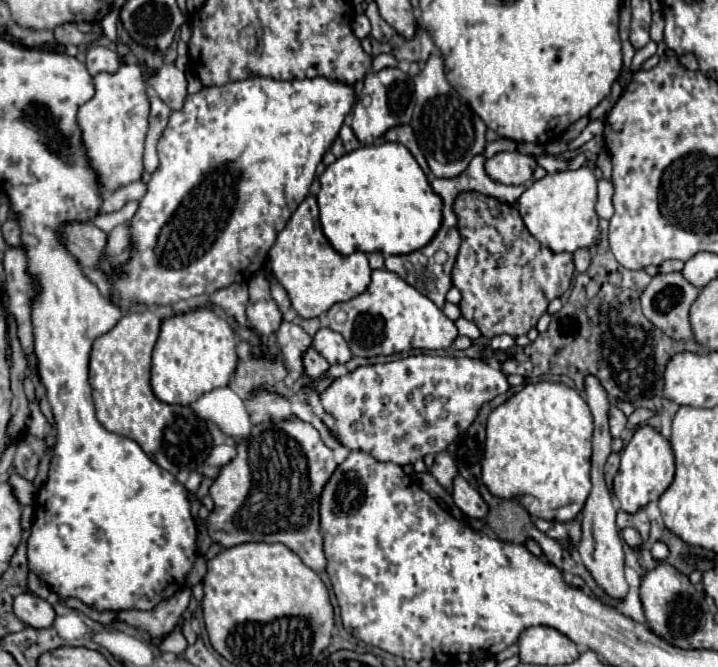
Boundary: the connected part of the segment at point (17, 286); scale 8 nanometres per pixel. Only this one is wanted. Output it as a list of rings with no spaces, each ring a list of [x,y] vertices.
[[[24,246],[8,248],[4,253],[3,266],[6,272],[6,294],[10,300],[8,312],[12,314],[18,326],[18,340],[22,352],[28,360],[28,370],[36,372],[36,354],[34,354],[34,334],[32,334],[32,300],[38,294],[38,284],[28,272],[28,256]]]

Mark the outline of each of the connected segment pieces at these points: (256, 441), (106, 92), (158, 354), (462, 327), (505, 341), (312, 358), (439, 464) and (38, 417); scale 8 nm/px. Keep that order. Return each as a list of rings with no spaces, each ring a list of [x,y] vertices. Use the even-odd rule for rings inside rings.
[[[276,422],[254,426],[246,444],[238,444],[238,456],[220,470],[220,476],[210,488],[210,496],[216,504],[210,512],[210,538],[222,548],[232,548],[244,542],[280,542],[288,546],[300,560],[314,572],[326,570],[326,558],[322,552],[320,534],[320,494],[336,470],[332,450],[322,442],[318,430],[306,422]]]
[[[140,64],[120,66],[118,74],[100,72],[94,76],[96,94],[80,106],[76,120],[82,130],[82,146],[90,160],[90,168],[98,176],[104,192],[116,192],[142,176],[144,138],[148,130],[148,70]]]
[[[210,308],[174,314],[162,320],[160,336],[152,350],[152,390],[166,404],[188,406],[202,394],[228,386],[236,362],[234,332],[222,314]]]
[[[466,318],[456,320],[456,328],[458,328],[458,334],[468,336],[470,340],[478,340],[478,338],[482,336],[482,334],[480,334],[480,330],[478,330],[478,326],[476,326],[474,322],[468,322]]]
[[[503,334],[500,336],[495,336],[490,341],[490,346],[496,351],[506,351],[515,345],[515,338]]]
[[[314,348],[306,350],[306,354],[304,354],[304,372],[310,378],[320,378],[328,368],[330,368],[330,364]]]
[[[448,452],[436,454],[436,460],[434,460],[434,466],[430,468],[430,474],[438,480],[438,484],[440,484],[448,494],[452,494],[452,482],[454,482],[454,478],[456,478],[458,470],[456,470],[456,464],[454,464],[454,460],[450,458]]]
[[[29,402],[29,410],[30,410],[30,426],[28,432],[38,438],[46,438],[48,434],[51,432],[51,426],[48,423],[45,416],[40,411],[39,405],[35,402]],[[32,410],[36,410],[32,414]]]

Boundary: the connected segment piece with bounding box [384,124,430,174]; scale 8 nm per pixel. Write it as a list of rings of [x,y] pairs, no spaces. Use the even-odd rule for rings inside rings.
[[[408,124],[394,126],[392,130],[388,130],[388,132],[384,134],[384,140],[404,144],[404,146],[410,150],[410,154],[416,158],[416,162],[420,164],[420,168],[422,168],[426,174],[430,174],[430,172],[428,172],[428,164],[426,164],[426,160],[424,160],[420,148],[418,148],[418,142],[416,142],[416,138],[414,138],[414,132],[412,132],[412,128],[410,128]]]

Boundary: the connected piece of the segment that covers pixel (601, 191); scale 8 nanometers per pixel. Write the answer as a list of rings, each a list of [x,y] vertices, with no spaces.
[[[608,180],[598,182],[598,202],[596,202],[598,218],[612,218],[612,184]]]

